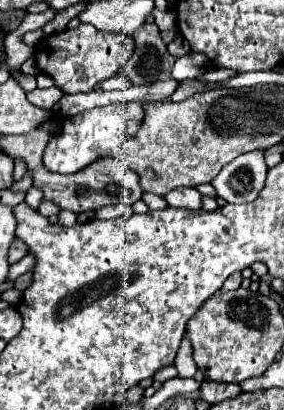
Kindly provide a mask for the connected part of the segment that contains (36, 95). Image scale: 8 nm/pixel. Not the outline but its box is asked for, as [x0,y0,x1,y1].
[27,86,63,108]

